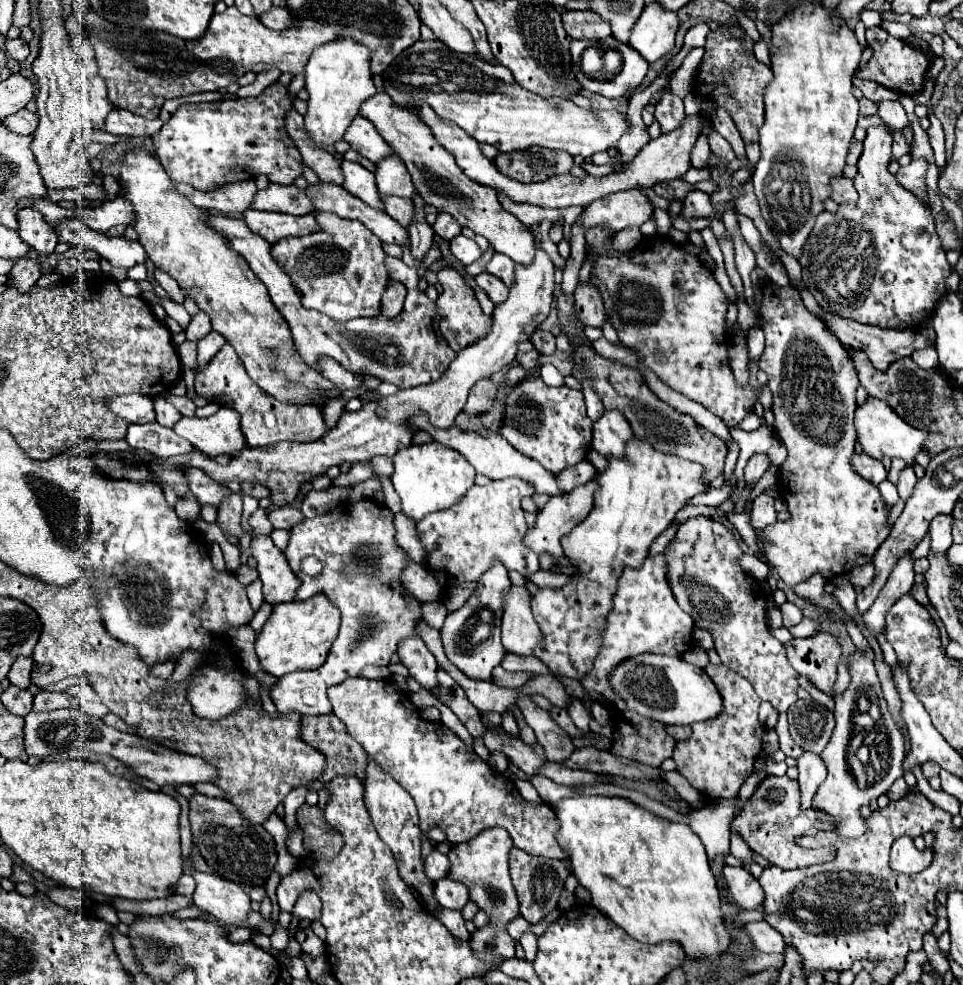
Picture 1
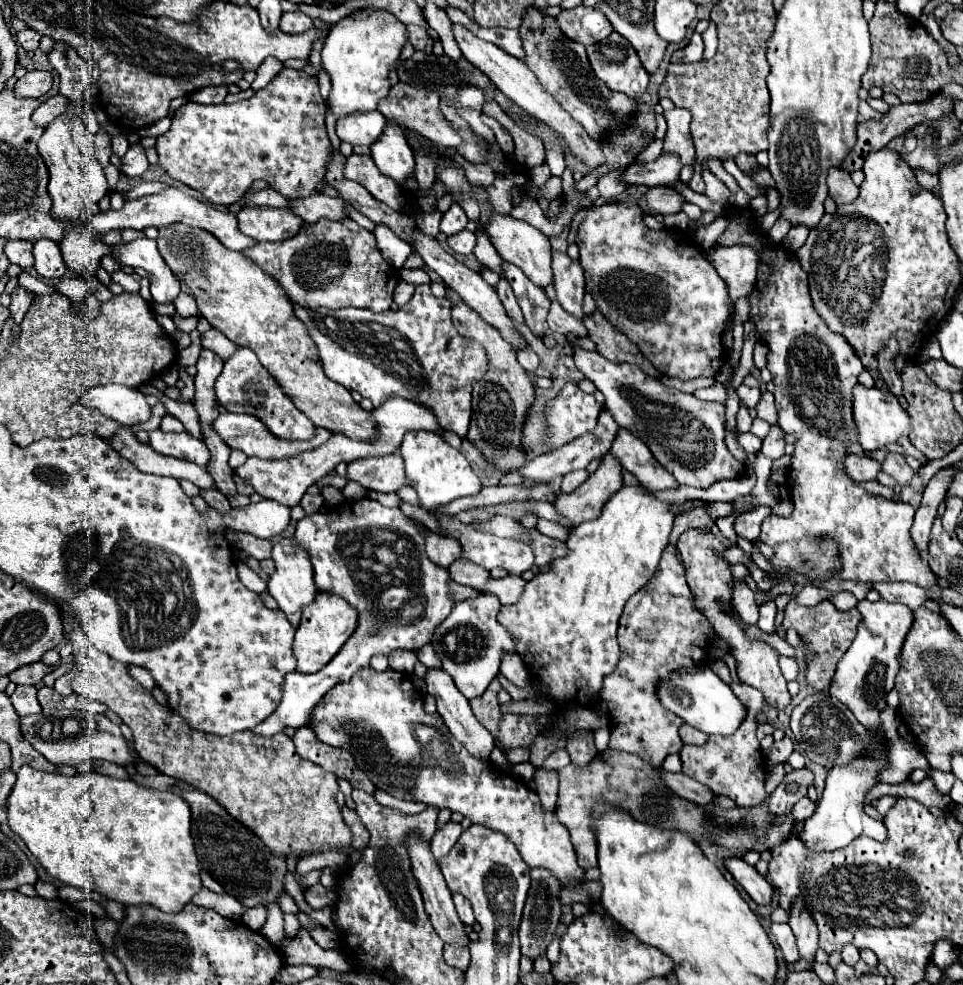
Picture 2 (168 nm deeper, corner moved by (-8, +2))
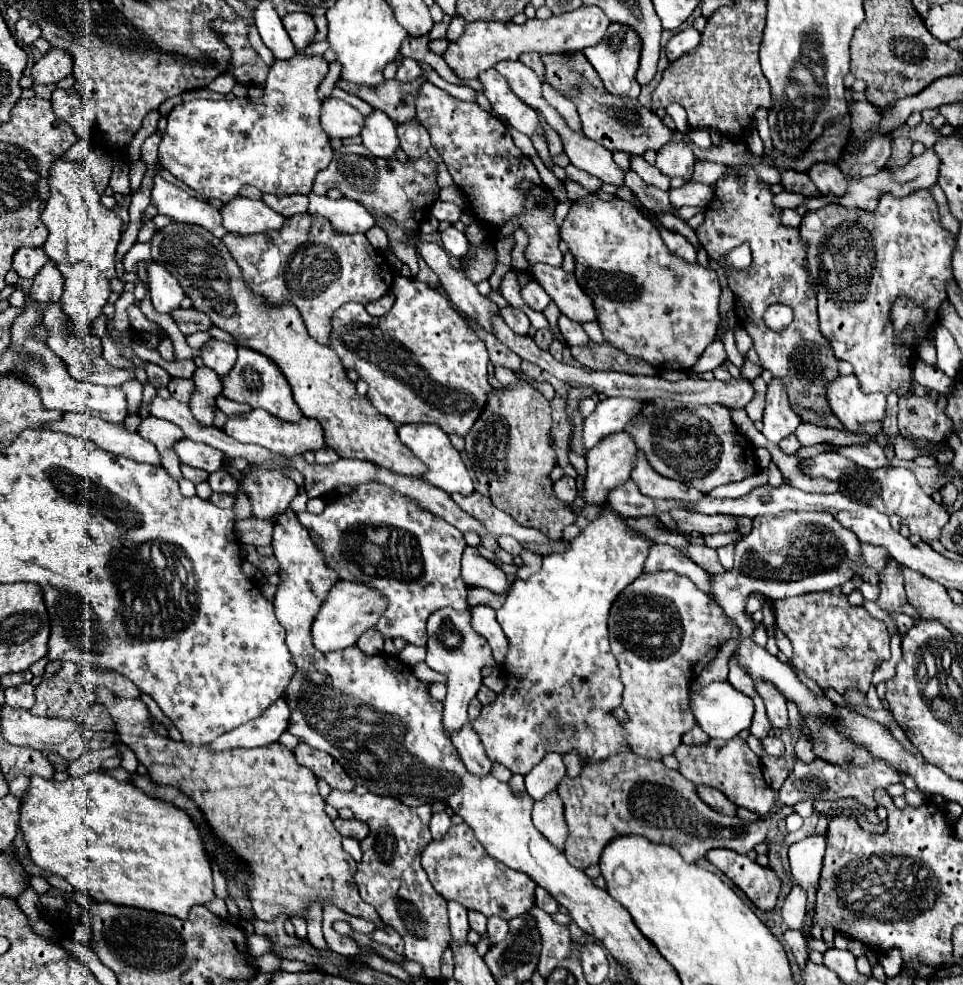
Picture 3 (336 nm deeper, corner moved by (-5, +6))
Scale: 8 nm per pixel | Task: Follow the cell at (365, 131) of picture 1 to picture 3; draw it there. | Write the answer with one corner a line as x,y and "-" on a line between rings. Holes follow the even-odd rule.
326,99
322,103
320,121
330,139
356,137
364,127
364,115
360,115
350,103
338,99

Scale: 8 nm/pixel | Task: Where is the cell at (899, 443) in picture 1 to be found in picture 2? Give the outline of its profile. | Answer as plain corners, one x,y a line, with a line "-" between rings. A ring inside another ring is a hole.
857,385
853,389
853,419
859,435
859,445
865,451
875,451
885,447
885,441
899,441
901,435
909,433
909,415
901,409
899,401
889,391
879,391
875,387

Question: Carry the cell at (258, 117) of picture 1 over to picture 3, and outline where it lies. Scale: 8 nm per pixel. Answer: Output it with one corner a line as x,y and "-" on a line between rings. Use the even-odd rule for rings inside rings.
294,55
288,61
276,61
270,67
264,83
264,97
260,99
194,99
176,105
168,115
168,127
158,149
158,163
190,189
198,191
200,197
220,199
222,203
232,201
244,185
254,185
260,191
274,195
308,195
312,191
316,173
326,169
334,155
330,139
320,123
322,101
316,95
318,85
326,77
326,73
328,63
322,57

